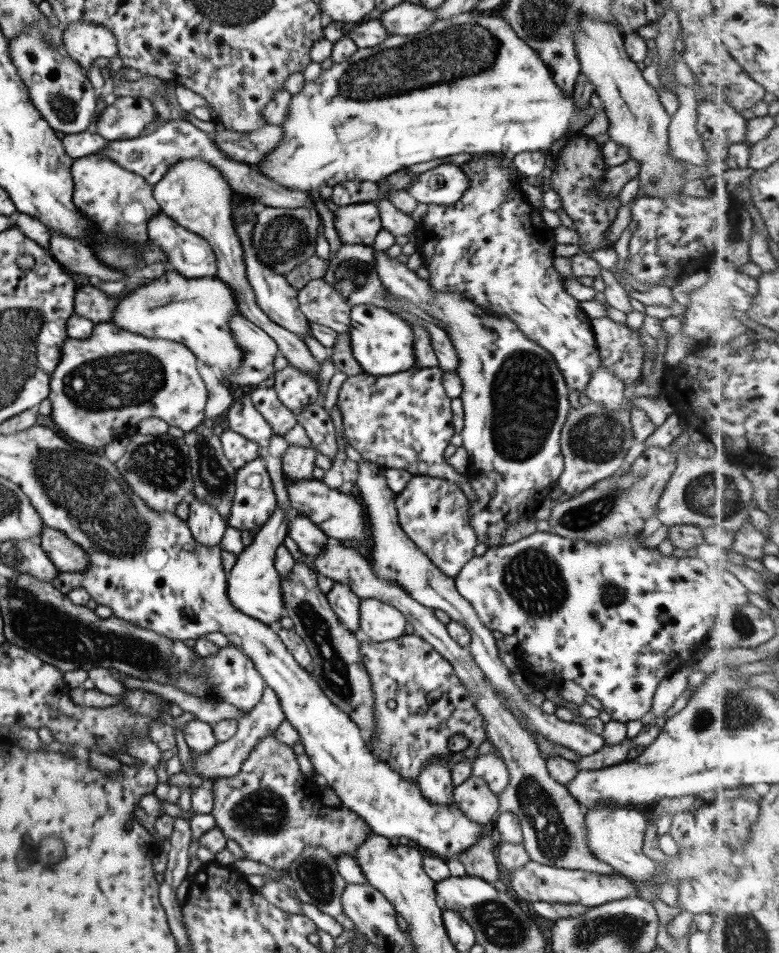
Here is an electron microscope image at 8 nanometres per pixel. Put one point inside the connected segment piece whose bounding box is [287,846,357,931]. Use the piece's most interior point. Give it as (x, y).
(317, 880)

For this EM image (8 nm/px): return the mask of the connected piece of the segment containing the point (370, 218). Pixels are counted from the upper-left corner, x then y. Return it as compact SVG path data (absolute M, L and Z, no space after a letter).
M362 201L358 204L338 207L334 212L333 223L342 243L372 246L376 234L383 229L378 205L374 201Z

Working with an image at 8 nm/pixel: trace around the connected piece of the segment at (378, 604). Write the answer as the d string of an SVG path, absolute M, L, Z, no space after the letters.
M376 599L360 602L360 636L370 641L387 641L406 635L406 617L396 608Z

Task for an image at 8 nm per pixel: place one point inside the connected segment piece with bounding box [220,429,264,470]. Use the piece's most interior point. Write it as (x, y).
(239, 450)

